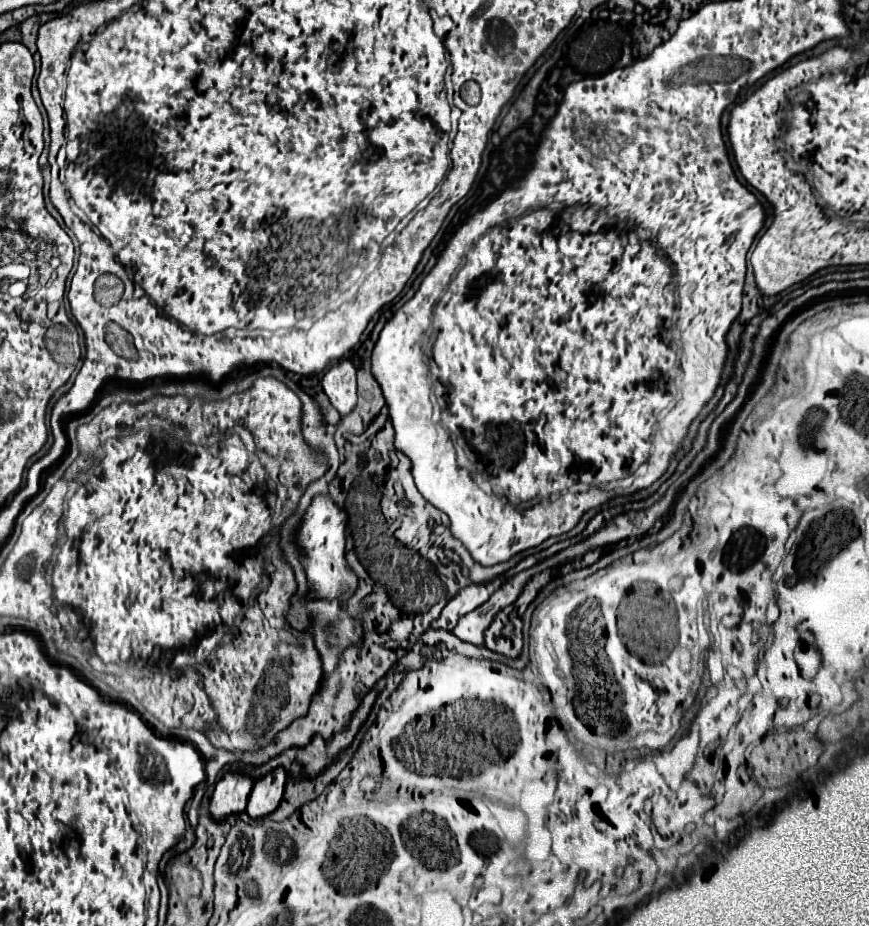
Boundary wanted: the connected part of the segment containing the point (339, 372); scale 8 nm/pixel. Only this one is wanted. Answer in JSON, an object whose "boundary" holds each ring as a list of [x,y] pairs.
{"boundary":[[[340,360],[330,366],[330,370],[322,378],[322,388],[328,394],[332,406],[342,414],[350,414],[358,402],[356,394],[356,368],[350,360]]]}

